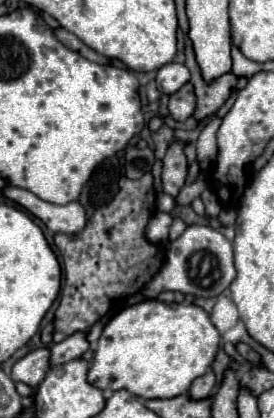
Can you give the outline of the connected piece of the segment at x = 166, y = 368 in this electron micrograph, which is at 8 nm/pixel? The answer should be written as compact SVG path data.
M147 299L144 303L120 311L108 321L96 343L96 355L88 373L88 383L98 389L128 389L136 397L144 399L178 397L188 391L196 377L210 369L216 359L218 345L220 333L202 307L194 303L164 303L157 299Z

